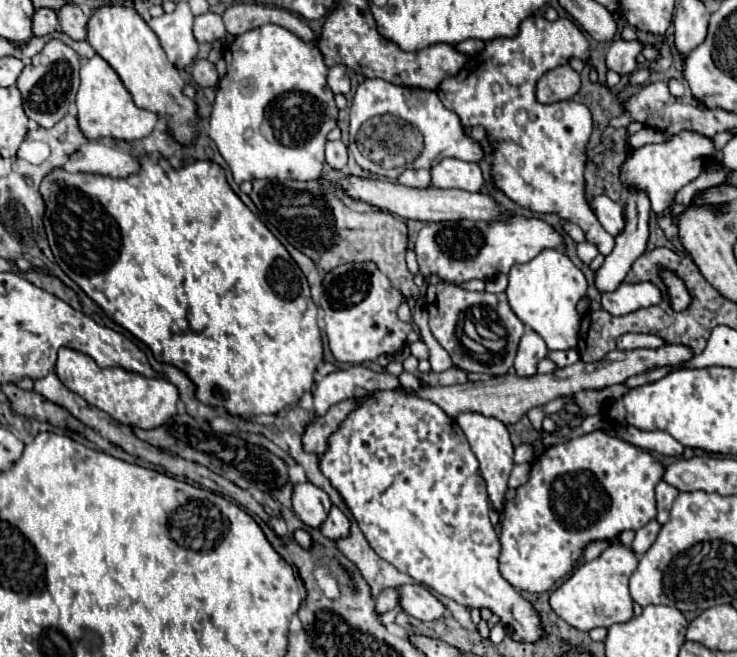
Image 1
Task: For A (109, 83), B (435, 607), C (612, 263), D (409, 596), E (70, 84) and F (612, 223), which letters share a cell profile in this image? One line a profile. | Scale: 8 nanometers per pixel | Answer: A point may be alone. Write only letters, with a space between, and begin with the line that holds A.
A
B D
C
E
F

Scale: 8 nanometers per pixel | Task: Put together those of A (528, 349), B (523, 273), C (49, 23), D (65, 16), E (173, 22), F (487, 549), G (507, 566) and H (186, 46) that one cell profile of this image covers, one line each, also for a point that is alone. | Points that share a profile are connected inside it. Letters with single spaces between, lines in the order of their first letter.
A
B
C
D
E H
F
G

